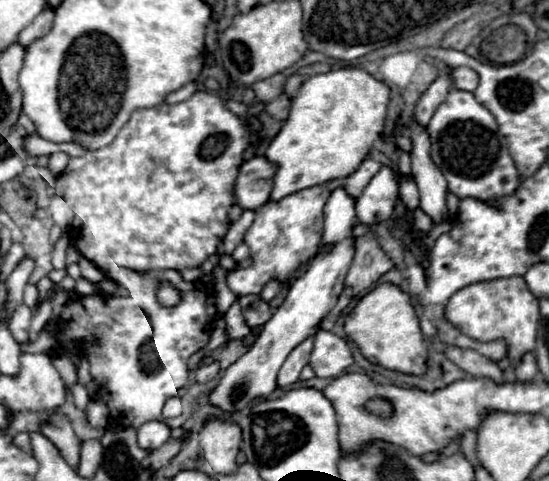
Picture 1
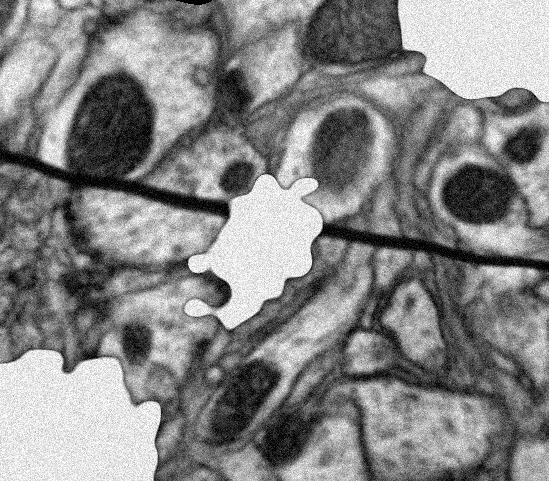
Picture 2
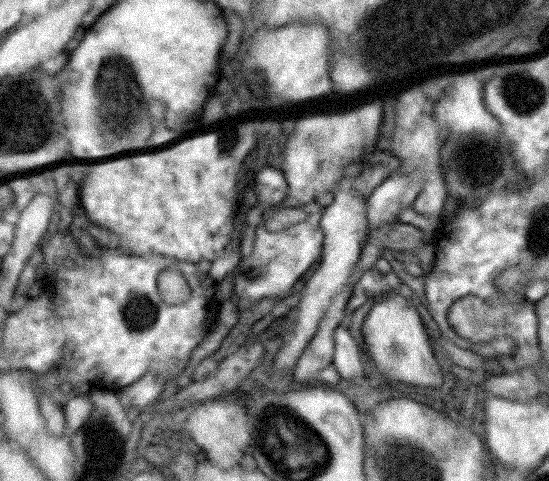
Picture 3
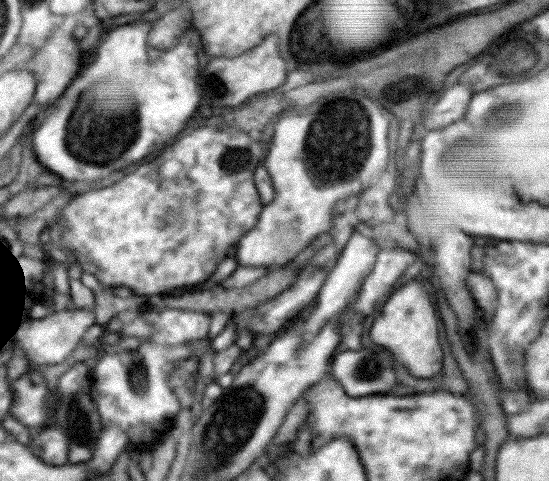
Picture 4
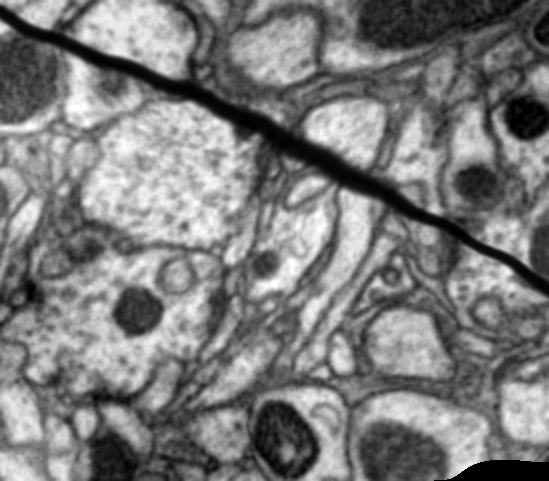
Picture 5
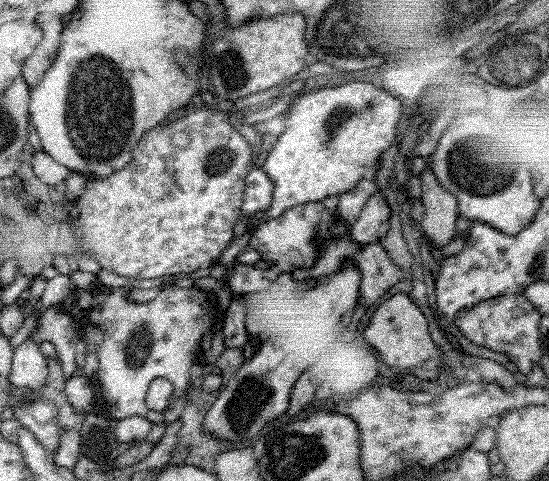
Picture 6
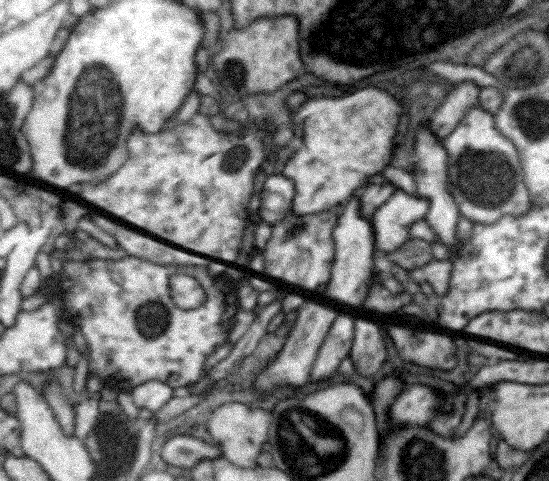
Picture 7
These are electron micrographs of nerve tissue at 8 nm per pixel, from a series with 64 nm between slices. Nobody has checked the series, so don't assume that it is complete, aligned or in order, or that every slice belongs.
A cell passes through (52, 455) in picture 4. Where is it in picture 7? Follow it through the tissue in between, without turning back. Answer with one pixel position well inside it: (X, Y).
(86, 412)

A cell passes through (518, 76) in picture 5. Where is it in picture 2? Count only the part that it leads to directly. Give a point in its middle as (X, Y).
(467, 128)

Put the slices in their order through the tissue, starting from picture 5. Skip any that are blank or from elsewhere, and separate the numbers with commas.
5, 3, 7, 1, 6, 2, 4

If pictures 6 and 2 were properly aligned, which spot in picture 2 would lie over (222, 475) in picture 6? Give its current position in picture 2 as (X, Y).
(220, 468)

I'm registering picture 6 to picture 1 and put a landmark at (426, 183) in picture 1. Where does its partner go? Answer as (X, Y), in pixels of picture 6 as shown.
(432, 200)

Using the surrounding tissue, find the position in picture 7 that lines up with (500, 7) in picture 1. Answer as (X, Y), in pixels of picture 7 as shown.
(519, 28)

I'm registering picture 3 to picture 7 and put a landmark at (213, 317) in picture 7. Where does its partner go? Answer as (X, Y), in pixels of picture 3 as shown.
(197, 315)

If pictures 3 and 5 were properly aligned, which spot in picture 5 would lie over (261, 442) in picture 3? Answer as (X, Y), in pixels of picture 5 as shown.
(261, 444)

